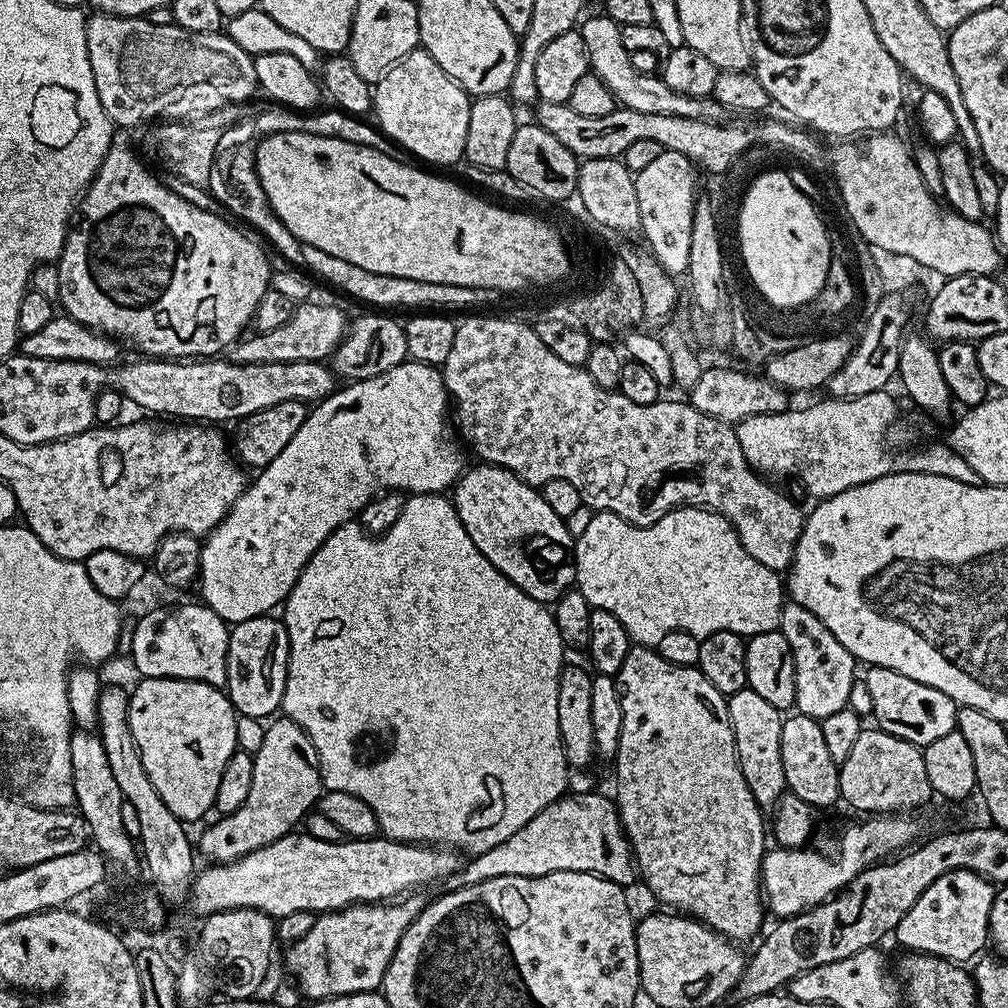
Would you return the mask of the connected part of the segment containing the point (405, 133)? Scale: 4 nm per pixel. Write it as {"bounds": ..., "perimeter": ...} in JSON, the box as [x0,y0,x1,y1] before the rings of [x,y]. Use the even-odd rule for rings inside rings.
{"bounds":[372,50,472,164],"perimeter":[[[417,50],[406,54],[383,76],[372,93],[374,117],[380,128],[396,144],[401,144],[408,152],[413,152],[420,160],[429,160],[432,164],[456,164],[464,160],[466,146],[466,129],[470,123],[470,106],[472,100],[463,86],[442,70],[430,53]]]}

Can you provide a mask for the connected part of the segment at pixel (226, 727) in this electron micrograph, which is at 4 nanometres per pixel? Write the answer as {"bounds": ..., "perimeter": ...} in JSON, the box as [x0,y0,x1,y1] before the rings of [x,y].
{"bounds":[128,678,238,822],"perimeter":[[[144,678],[139,682],[128,698],[128,717],[142,766],[146,766],[154,790],[166,802],[170,814],[185,822],[200,820],[213,811],[222,770],[226,770],[230,754],[238,750],[235,734],[238,713],[227,695],[213,684],[166,678]]]}

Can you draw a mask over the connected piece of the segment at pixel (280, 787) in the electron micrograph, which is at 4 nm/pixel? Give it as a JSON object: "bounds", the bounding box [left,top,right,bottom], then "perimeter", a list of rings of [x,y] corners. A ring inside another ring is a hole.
{"bounds":[198,718,325,864],"perimeter":[[[287,718],[273,719],[264,729],[262,746],[258,747],[252,757],[254,762],[254,786],[250,786],[250,794],[233,816],[220,816],[217,824],[212,824],[198,840],[198,852],[205,856],[205,861],[212,864],[229,864],[278,838],[289,835],[292,828],[301,823],[317,807],[318,801],[325,791],[320,781],[320,759],[314,750],[314,742],[310,742],[308,732],[302,726]]]}

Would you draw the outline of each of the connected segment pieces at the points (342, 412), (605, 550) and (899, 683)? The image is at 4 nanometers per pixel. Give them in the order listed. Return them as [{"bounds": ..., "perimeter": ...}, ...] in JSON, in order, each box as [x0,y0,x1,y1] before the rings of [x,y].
[{"bounds":[198,362,466,625],"perimeter":[[[405,362],[394,366],[394,370],[386,370],[374,378],[348,382],[337,387],[332,395],[319,401],[309,411],[306,422],[302,422],[298,434],[294,434],[294,438],[290,438],[286,450],[282,450],[282,454],[278,454],[278,458],[274,458],[274,462],[270,462],[266,467],[255,473],[256,481],[253,484],[251,481],[245,487],[244,493],[240,495],[238,502],[234,502],[234,506],[228,511],[226,518],[222,518],[222,522],[218,527],[213,532],[208,533],[206,539],[201,543],[200,575],[198,577],[199,599],[207,604],[210,610],[214,610],[214,614],[218,614],[218,618],[222,618],[229,625],[241,624],[255,616],[269,615],[273,610],[279,609],[284,601],[288,599],[290,590],[298,582],[306,562],[310,562],[310,558],[320,549],[322,542],[326,542],[326,538],[330,538],[330,534],[334,530],[338,530],[340,524],[349,523],[374,497],[385,492],[394,491],[405,494],[447,493],[466,471],[463,451],[465,452],[465,449],[450,423],[450,397],[439,367],[430,364]]]},{"bounds":[574,508,786,648],"perimeter":[[[675,508],[670,514],[660,518],[658,522],[652,523],[650,527],[638,527],[630,524],[613,512],[593,513],[585,532],[575,539],[574,554],[577,591],[586,598],[592,608],[604,609],[608,613],[614,614],[622,622],[622,626],[626,627],[627,634],[635,645],[654,648],[662,640],[663,635],[678,629],[704,639],[720,630],[730,630],[732,633],[747,638],[760,633],[775,632],[780,627],[781,610],[786,602],[786,592],[781,575],[770,570],[769,567],[762,566],[754,558],[750,558],[750,554],[746,552],[736,531],[733,530],[732,524],[721,514],[711,512],[707,508]]]},{"bounds":[863,666,958,746],"perimeter":[[[872,666],[867,672],[863,679],[866,686],[870,686],[870,699],[874,702],[872,716],[880,731],[894,734],[917,746],[929,744],[956,731],[958,705],[949,696],[942,694],[942,690],[914,682],[914,678],[906,678],[906,674],[893,668]]]}]

